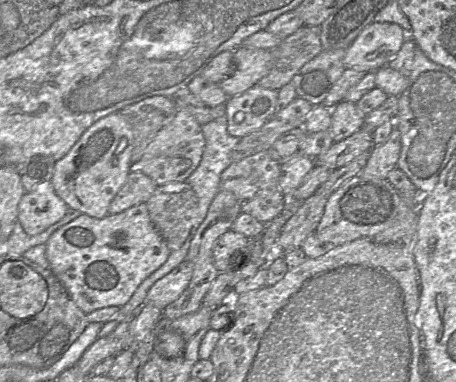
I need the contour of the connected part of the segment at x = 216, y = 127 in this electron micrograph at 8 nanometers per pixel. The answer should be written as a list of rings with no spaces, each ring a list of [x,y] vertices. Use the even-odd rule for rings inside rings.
[[[225,114],[211,122],[201,126],[205,147],[200,164],[196,170],[187,178],[199,201],[199,214],[192,228],[198,228],[206,217],[209,206],[217,193],[220,191],[220,181],[223,171],[233,162],[231,152],[241,138],[231,136],[227,131],[227,117]]]

